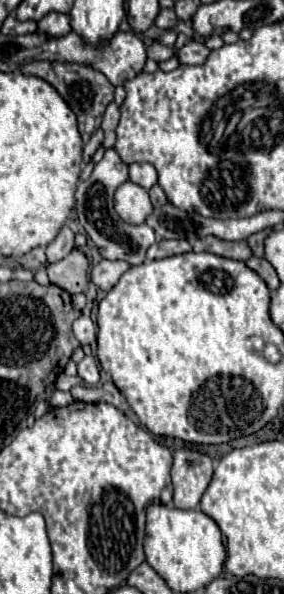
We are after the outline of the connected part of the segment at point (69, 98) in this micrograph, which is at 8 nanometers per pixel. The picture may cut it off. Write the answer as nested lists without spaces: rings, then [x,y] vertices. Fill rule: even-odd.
[[[33,61],[31,65],[23,65],[21,71],[25,75],[41,77],[57,89],[57,93],[65,99],[69,109],[77,115],[79,133],[81,133],[83,141],[87,143],[91,139],[91,135],[99,129],[107,105],[113,101],[113,89],[115,87],[107,81],[107,77],[103,77],[103,73],[99,73],[91,67],[83,67],[83,65],[47,65],[47,61]]]

